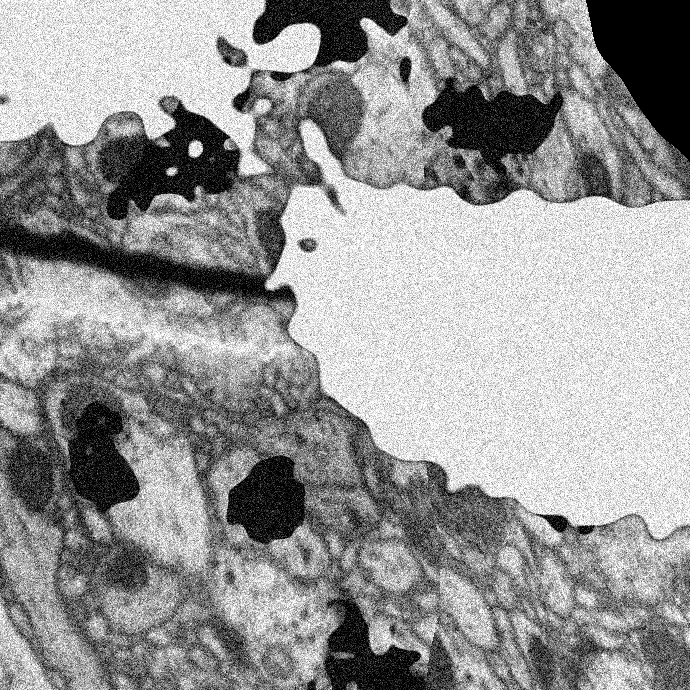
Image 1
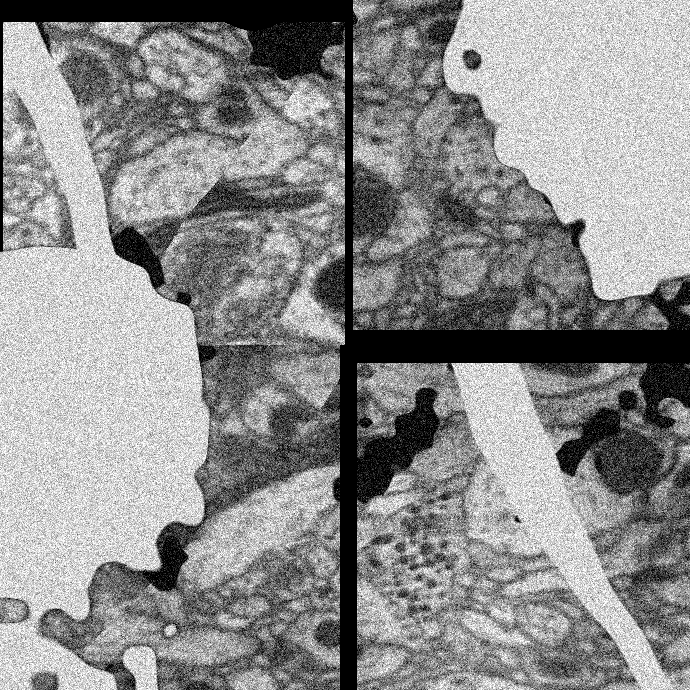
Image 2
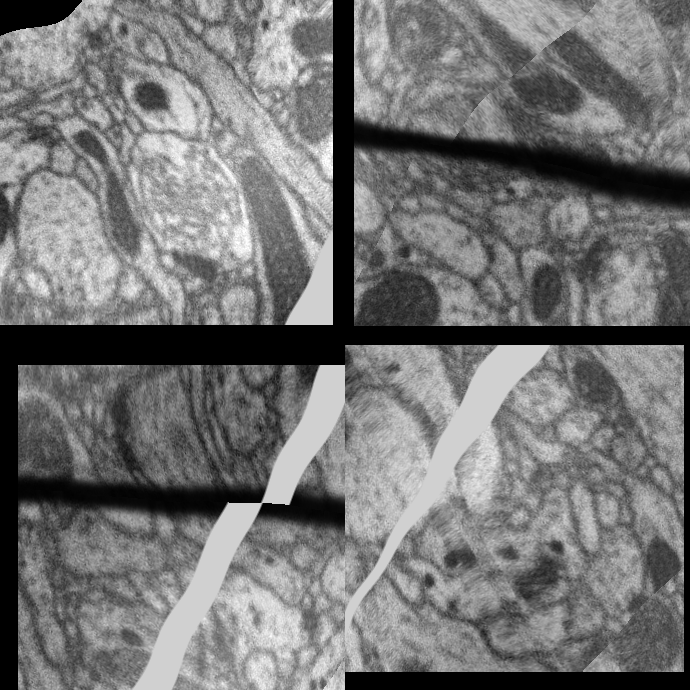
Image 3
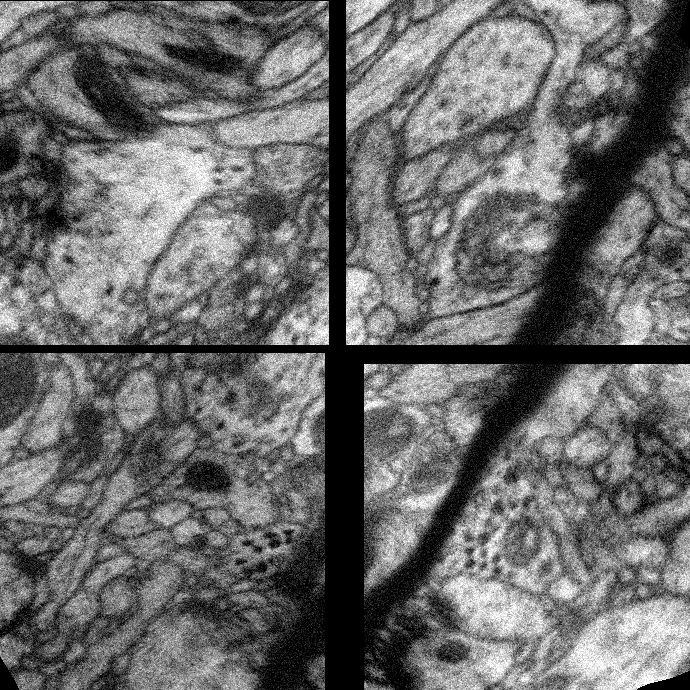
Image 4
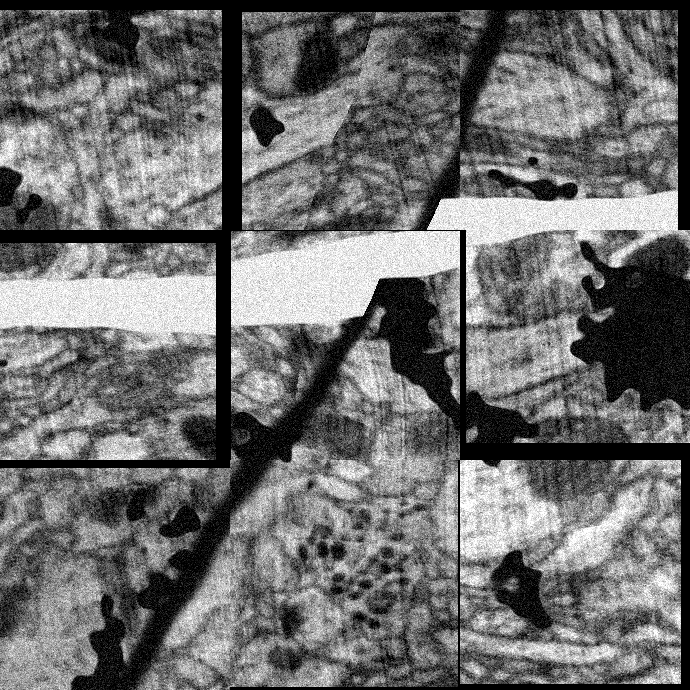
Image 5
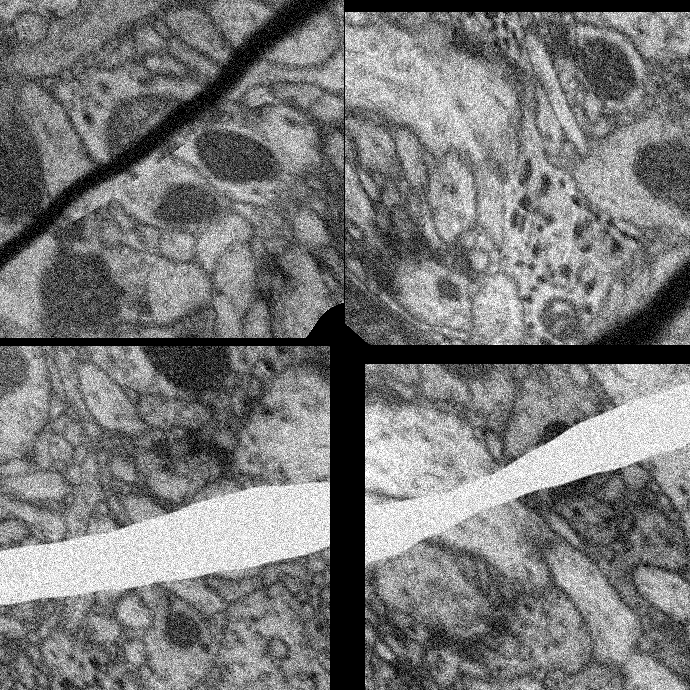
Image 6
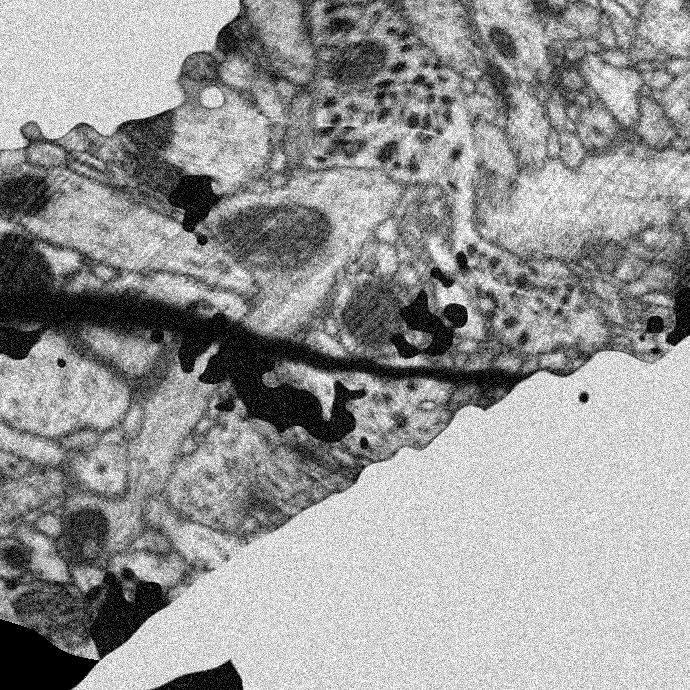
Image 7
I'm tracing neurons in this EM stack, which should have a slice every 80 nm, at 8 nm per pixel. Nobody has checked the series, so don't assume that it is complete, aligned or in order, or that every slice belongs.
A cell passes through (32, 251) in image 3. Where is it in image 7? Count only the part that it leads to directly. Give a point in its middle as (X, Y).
(28, 375)

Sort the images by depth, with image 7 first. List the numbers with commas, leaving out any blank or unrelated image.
7, 6, 4, 5, 2, 1, 3

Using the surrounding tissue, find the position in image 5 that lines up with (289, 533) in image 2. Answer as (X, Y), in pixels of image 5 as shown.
(259, 518)

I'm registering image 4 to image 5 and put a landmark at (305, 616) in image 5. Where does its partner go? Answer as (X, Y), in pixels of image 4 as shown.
(460, 602)

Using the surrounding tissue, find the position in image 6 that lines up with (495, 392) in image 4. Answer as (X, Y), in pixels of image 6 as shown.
(681, 160)

